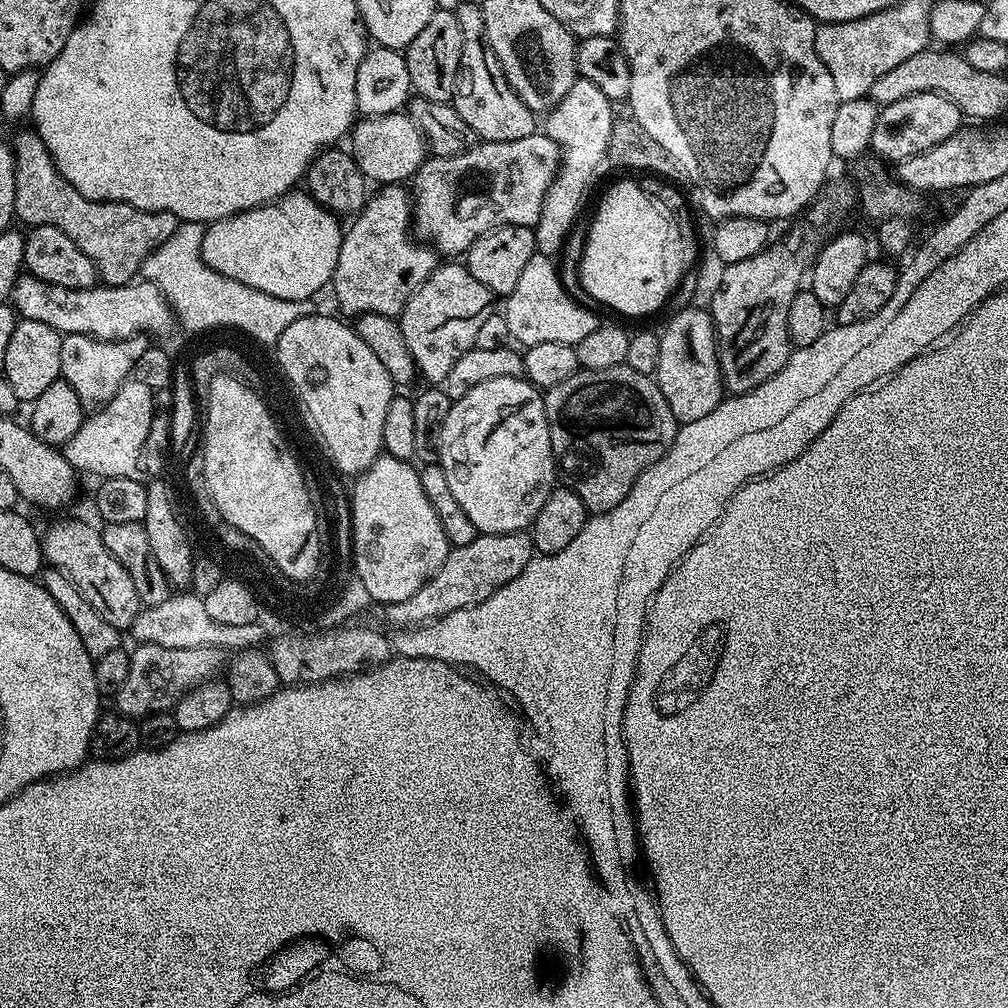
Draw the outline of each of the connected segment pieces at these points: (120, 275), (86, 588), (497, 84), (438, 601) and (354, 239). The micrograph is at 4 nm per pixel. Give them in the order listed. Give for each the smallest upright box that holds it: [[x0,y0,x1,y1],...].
[[10,130,178,286],[42,520,142,630],[450,2,538,142],[382,531,533,630],[330,184,438,317]]

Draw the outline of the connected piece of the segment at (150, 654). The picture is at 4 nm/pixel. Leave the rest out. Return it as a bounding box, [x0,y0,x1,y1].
[112,643,226,720]

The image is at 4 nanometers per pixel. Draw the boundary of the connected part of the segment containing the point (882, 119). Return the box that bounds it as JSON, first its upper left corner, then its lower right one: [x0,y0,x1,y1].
[870,92,961,162]

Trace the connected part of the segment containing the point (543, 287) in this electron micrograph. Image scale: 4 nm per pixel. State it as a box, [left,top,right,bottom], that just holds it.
[502,256,602,346]

